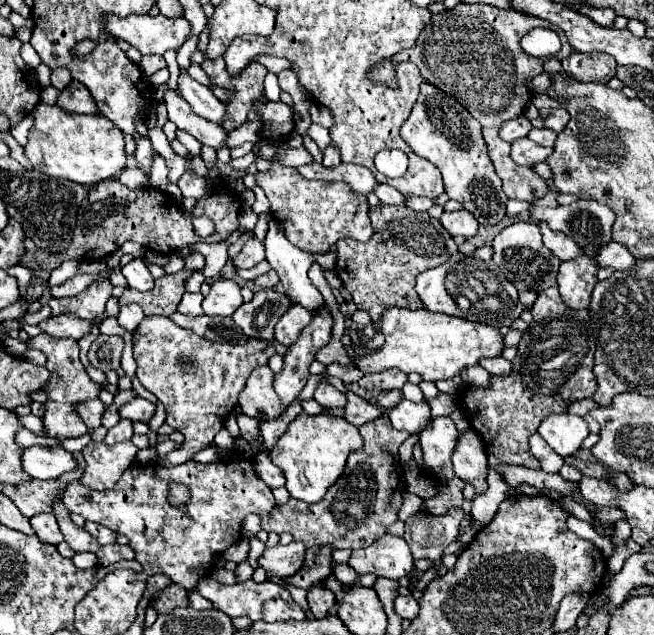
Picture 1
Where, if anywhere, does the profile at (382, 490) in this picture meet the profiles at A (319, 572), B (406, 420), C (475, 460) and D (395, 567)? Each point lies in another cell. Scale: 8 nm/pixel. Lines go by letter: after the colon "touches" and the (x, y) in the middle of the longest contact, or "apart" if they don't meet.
A: touches (321, 546)
B: touches (393, 426)
C: apart
D: touches (369, 544)

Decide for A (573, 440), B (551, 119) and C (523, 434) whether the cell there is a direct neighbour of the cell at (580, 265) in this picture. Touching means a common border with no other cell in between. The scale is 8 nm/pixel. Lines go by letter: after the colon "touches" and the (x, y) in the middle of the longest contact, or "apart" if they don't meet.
A: apart
B: apart
C: touches (566, 303)

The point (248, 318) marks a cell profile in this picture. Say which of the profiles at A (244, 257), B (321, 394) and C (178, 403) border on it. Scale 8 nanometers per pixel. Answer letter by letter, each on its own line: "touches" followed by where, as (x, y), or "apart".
A: apart
B: apart
C: touches (258, 338)

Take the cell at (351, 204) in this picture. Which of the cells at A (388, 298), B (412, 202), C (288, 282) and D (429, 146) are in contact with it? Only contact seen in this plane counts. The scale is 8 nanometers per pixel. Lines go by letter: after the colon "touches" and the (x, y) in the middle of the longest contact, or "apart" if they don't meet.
A: touches (359, 240)
B: apart
C: touches (294, 244)
D: apart

